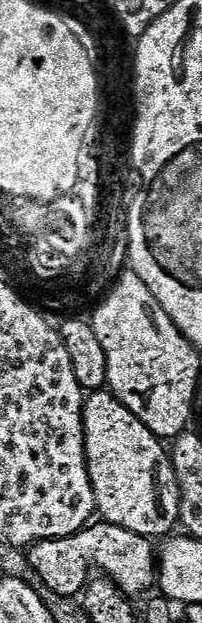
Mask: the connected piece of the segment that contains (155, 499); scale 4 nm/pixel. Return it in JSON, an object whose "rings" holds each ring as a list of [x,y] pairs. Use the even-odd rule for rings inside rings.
{"rings":[[[111,390],[94,391],[85,398],[84,452],[96,510],[103,522],[149,537],[168,537],[177,530],[180,486],[169,448]]]}

